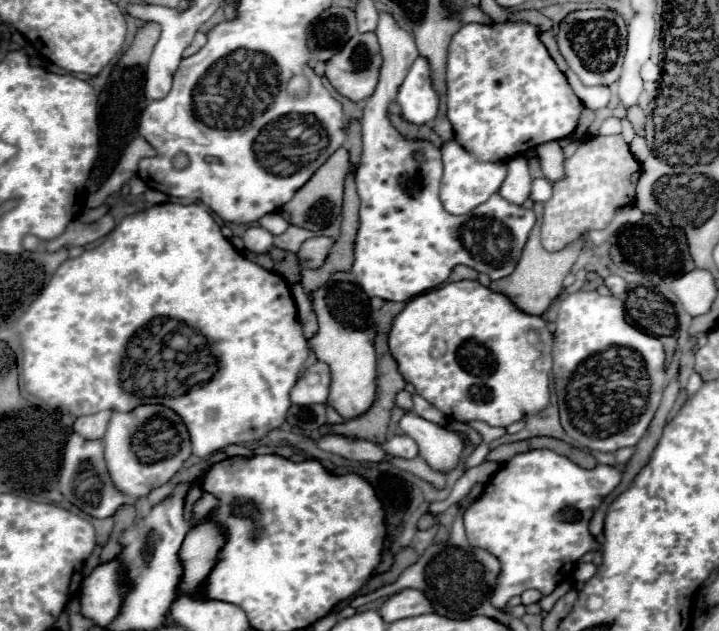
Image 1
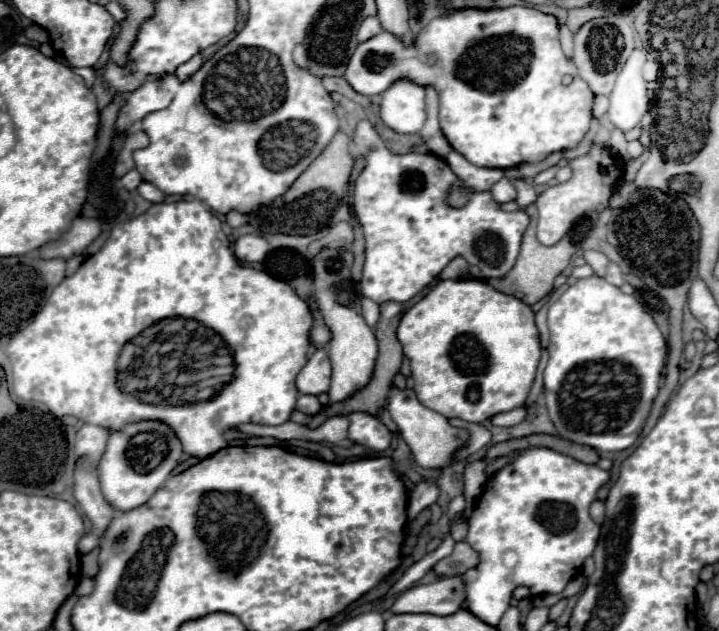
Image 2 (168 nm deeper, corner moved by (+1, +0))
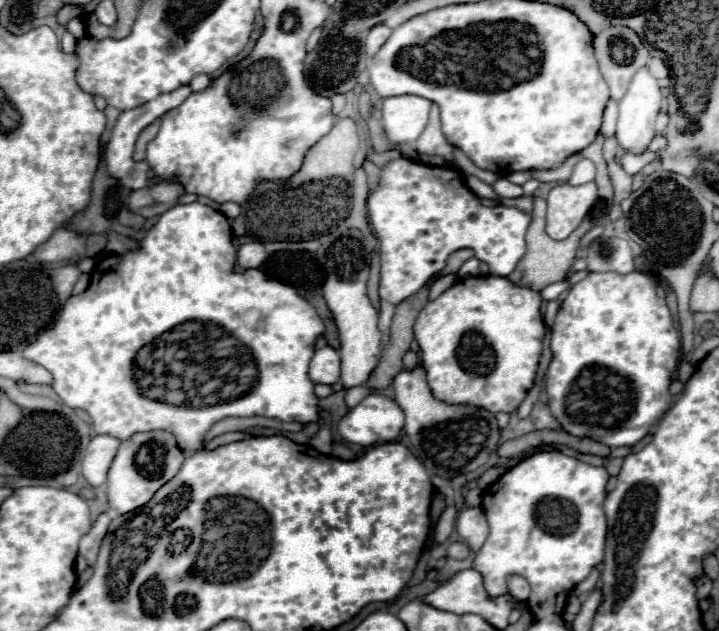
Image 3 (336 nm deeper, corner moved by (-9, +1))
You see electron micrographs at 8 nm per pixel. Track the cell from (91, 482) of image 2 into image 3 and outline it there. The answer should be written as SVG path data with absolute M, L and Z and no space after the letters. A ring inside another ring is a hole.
M102 513L102 515L96 519L96 523L92 525L92 529L90 529L90 531L82 537L82 541L80 541L80 555L86 559L88 567L92 567L94 561L96 561L96 555L98 555L98 549L100 549L100 545L102 545L102 539L104 539L104 535L106 535L108 523L110 523L108 513Z

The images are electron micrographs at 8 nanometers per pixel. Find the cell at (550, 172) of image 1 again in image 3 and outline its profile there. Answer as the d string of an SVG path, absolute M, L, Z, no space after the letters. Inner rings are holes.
M582 159L578 165L580 165L580 167L574 171L574 177L570 179L572 185L586 183L586 181L590 181L590 179L594 177L594 167L592 167L592 161L590 161L590 159Z

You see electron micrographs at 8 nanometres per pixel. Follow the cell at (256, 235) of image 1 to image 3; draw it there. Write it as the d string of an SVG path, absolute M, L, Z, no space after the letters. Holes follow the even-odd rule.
M258 241L244 243L244 245L240 245L240 249L238 249L238 265L240 265L242 269L260 267L266 257L268 257L268 253L266 253L264 245L258 243Z

